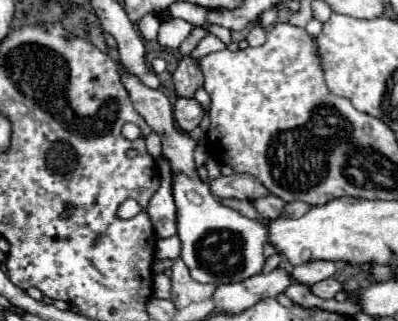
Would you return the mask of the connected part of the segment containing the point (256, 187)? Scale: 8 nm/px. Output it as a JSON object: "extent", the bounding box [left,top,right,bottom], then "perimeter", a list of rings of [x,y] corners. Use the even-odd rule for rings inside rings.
{"extent":[209,174,269,200],"perimeter":[[[231,174],[221,176],[209,182],[211,192],[217,198],[237,198],[237,200],[255,200],[269,194],[269,190],[251,174]]]}

